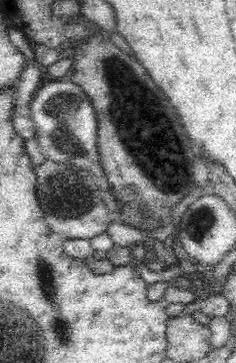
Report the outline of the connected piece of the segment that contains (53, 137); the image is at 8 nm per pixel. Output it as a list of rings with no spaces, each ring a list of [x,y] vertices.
[[[70,80],[46,81],[35,90],[33,99],[28,103],[26,113],[36,126],[34,138],[47,159],[58,163],[69,162],[80,170],[89,170],[100,185],[101,199],[108,207],[110,215],[113,215],[119,222],[125,223],[122,220],[122,213],[127,205],[124,205],[123,201],[115,196],[114,189],[111,188],[103,174],[98,143],[96,143],[98,137],[96,114],[92,108],[91,99],[87,97],[83,88]]]

